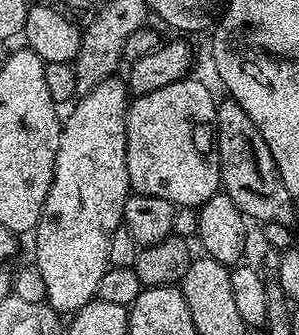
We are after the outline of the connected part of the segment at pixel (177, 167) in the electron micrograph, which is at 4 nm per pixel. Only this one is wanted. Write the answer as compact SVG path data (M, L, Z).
M192 77L180 79L171 85L163 85L163 89L136 96L130 102L129 116L125 119L125 148L129 186L136 194L163 197L163 201L171 201L178 208L200 209L212 195L222 190L221 158L215 142L217 105L218 100Z

